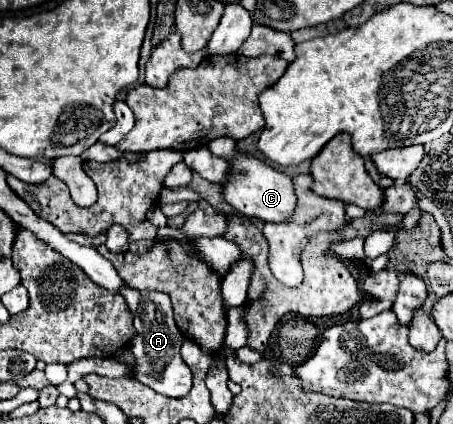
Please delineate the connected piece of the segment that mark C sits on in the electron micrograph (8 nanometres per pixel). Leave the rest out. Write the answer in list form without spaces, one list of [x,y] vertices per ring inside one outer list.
[[[218,137],[208,143],[208,149],[212,151],[212,155],[232,161],[232,177],[228,179],[228,185],[224,185],[226,201],[234,205],[234,209],[240,211],[242,215],[256,217],[262,221],[272,221],[272,223],[286,221],[294,213],[296,201],[298,201],[292,179],[286,173],[272,169],[270,165],[266,165],[256,157],[252,159],[252,157],[240,155],[234,147],[236,147],[236,141],[232,137]]]

